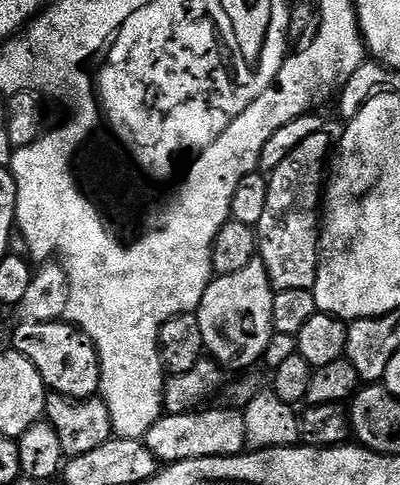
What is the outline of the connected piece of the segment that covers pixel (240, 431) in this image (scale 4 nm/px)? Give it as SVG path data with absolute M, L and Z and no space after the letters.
M227 408L165 414L148 429L144 444L159 462L166 465L196 458L239 456L246 447L245 419L239 410Z

